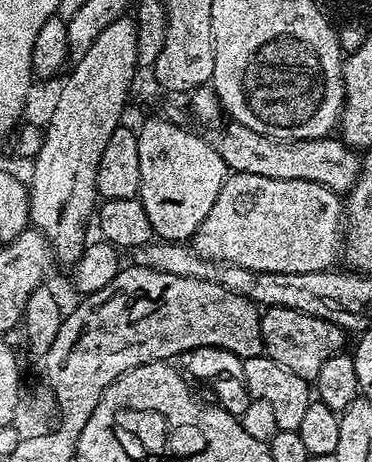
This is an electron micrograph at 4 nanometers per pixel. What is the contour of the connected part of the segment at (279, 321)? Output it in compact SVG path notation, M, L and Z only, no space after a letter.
M268 308L259 317L263 347L266 355L272 356L285 370L293 370L301 378L314 381L317 370L333 358L333 354L344 351L345 333L333 322L325 322L325 318L313 318L309 314L301 314L301 310L288 308Z

